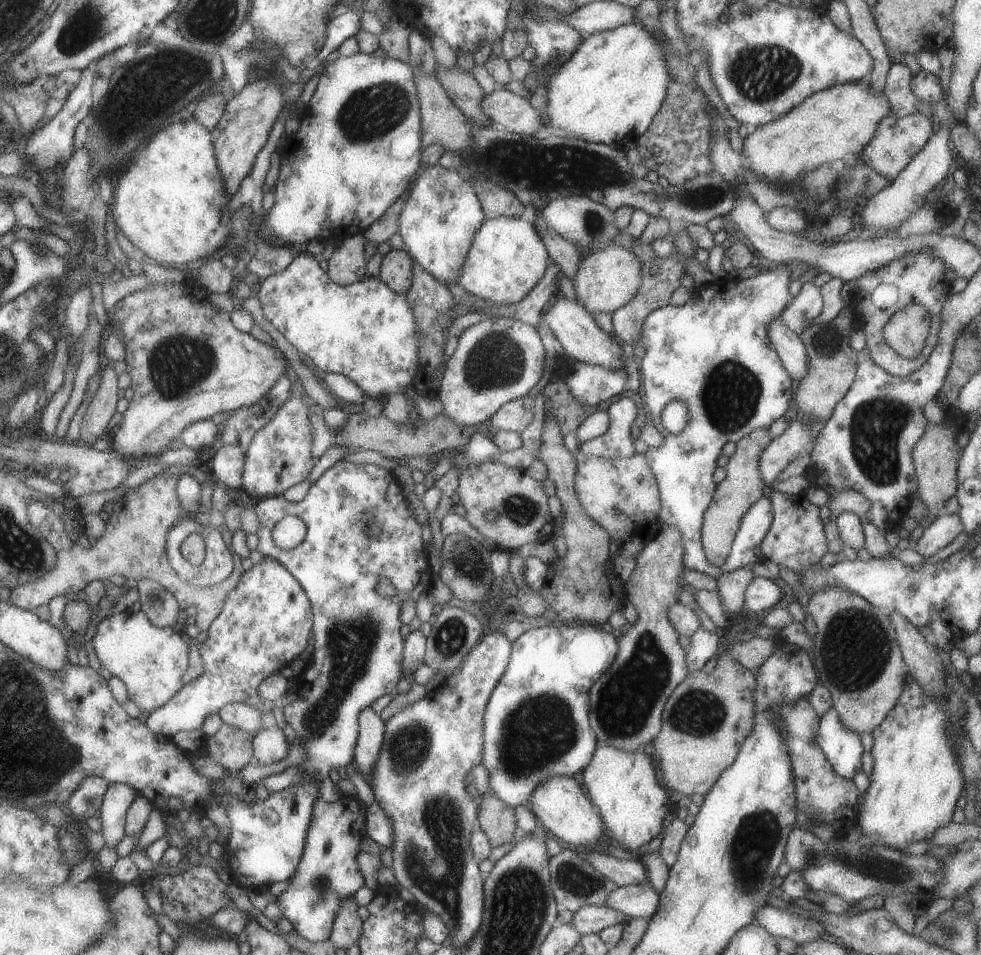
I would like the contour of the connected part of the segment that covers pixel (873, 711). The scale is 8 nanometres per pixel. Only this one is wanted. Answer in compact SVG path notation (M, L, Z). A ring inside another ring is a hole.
M838 586L815 589L805 611L816 624L810 655L818 682L827 687L832 707L848 729L859 736L871 732L895 706L908 675L887 612Z

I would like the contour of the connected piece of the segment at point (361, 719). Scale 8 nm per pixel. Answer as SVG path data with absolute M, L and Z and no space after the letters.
M369 705L358 712L358 737L354 746L353 760L361 776L370 783L370 772L383 740L384 722Z

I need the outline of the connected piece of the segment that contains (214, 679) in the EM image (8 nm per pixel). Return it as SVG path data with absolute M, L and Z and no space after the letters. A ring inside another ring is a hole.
M263 557L260 564L243 572L235 590L227 593L222 610L206 629L208 636L198 649L204 666L201 676L184 684L163 706L151 711L144 722L147 730L155 736L170 738L179 731L199 729L205 716L216 713L227 703L241 703L265 713L268 704L259 696L259 683L297 659L307 646L311 628L311 605L297 579L276 560Z

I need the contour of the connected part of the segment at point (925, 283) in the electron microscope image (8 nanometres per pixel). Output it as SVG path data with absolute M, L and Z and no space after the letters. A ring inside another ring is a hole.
M913 253L902 256L875 271L866 272L855 279L856 288L848 300L847 307L853 312L859 312L853 316L854 328L863 331L869 356L875 364L878 364L885 372L896 377L906 377L914 370L917 370L926 360L933 347L938 344L937 333L940 331L940 312L946 298L951 295L950 283L943 275L946 266L939 260L927 253ZM909 304L920 304L924 306L930 316L930 327L928 335L924 340L921 352L912 359L899 356L883 338L883 325L889 317L900 308Z

